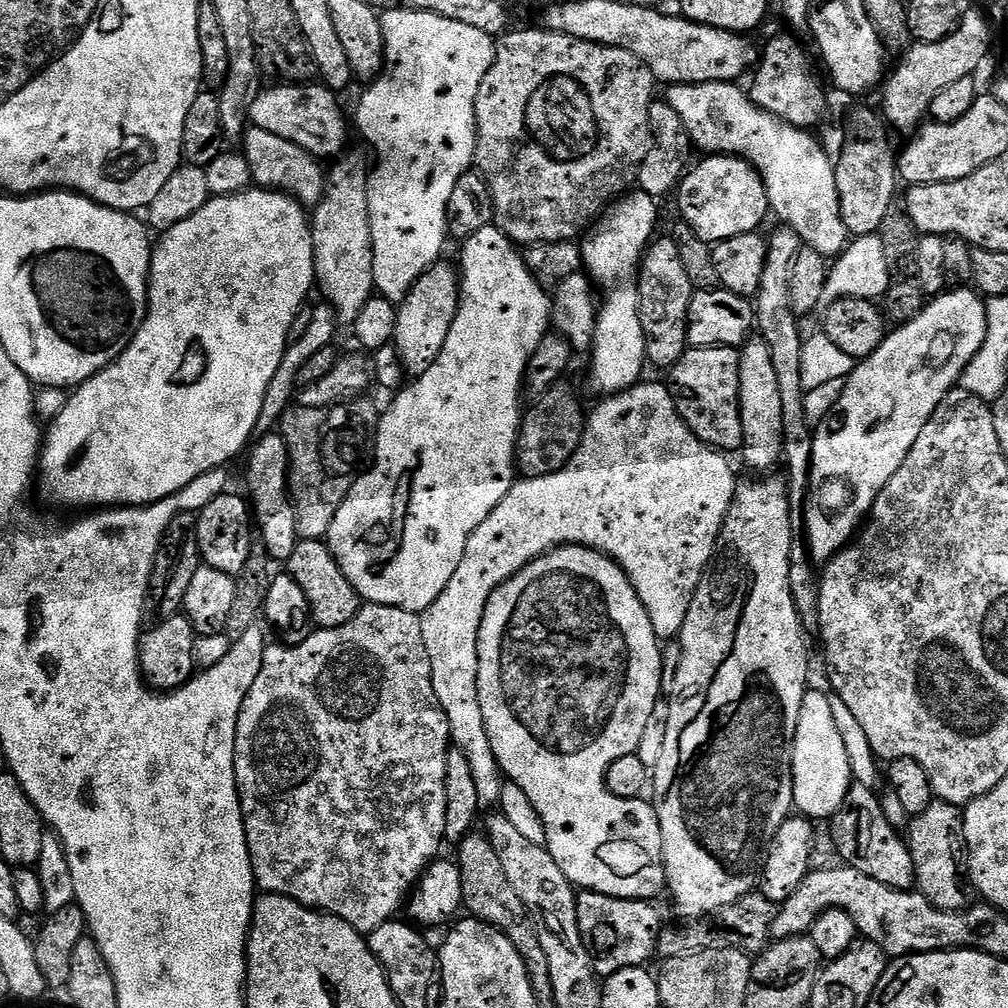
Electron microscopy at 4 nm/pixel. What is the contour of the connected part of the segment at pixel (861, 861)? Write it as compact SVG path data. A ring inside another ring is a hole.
M853 783L849 788L842 806L831 817L832 840L836 843L836 852L847 867L882 882L894 890L910 892L916 888L914 858L908 849L907 839L886 818L880 805L880 796L873 789Z

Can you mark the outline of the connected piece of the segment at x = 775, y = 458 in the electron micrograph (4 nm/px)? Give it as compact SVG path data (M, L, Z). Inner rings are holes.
M759 334L744 341L739 349L738 398L742 414L742 434L744 446L742 457L753 468L753 473L768 474L784 454L784 427L782 426L782 397L778 387L778 373L774 371L774 361L770 358L770 346Z

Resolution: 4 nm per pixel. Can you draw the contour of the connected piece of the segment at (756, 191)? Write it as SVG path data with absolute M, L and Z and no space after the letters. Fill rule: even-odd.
M708 154L703 159L678 185L680 212L685 222L692 227L693 234L705 240L705 245L711 246L738 238L738 234L757 231L761 227L759 224L770 216L770 209L766 186L756 169L738 156Z

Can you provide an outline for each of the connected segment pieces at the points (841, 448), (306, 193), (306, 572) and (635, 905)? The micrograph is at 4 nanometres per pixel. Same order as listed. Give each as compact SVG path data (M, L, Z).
M956 286L931 297L914 319L893 329L893 332L891 329L885 335L874 354L853 367L852 375L845 379L841 398L833 404L828 416L815 425L812 470L802 509L804 528L808 531L806 547L813 561L831 561L837 552L849 547L850 541L871 513L878 494L888 485L890 478L898 474L902 462L906 462L914 442L918 442L918 434L922 434L922 426L930 422L942 398L946 398L959 385L966 366L974 354L982 350L988 329L988 310L985 301L971 287Z
M252 126L244 133L242 155L248 160L252 179L259 187L287 192L305 206L315 206L323 198L326 183L325 169L323 167L320 169L316 165L319 164L317 157L302 150L302 146L294 146L294 142L286 142L286 138L270 134L270 130Z
M297 539L294 554L290 554L286 568L292 575L293 582L300 587L299 595L310 613L311 623L317 629L346 626L346 622L356 617L362 607L361 598L354 590L350 578L342 574L342 566L338 566L334 554L324 540Z
M587 890L577 895L578 926L592 956L592 968L597 977L607 978L618 974L618 970L647 965L647 960L656 956L656 943L662 927L656 906L647 900L627 900Z

